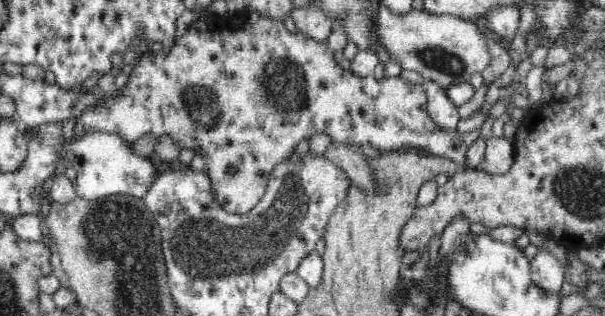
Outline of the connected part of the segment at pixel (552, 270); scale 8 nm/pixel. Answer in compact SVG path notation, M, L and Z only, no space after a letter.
M545 250L537 252L530 261L532 280L548 294L556 294L566 282L566 266Z

